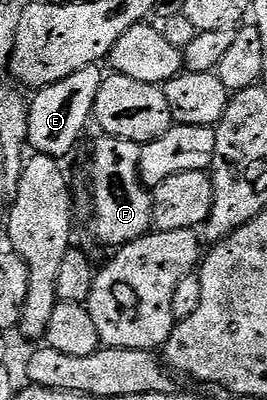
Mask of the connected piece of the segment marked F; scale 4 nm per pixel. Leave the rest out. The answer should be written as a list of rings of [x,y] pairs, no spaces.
[[[98,137],[93,146],[93,163],[89,166],[91,185],[91,219],[93,234],[105,246],[120,248],[139,240],[154,229],[153,196],[141,182],[141,146],[122,138]]]

